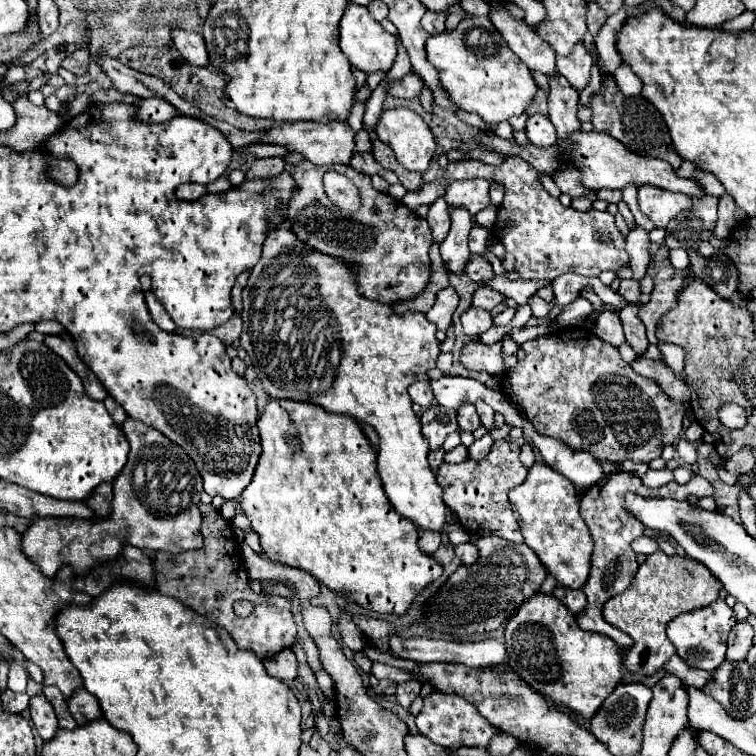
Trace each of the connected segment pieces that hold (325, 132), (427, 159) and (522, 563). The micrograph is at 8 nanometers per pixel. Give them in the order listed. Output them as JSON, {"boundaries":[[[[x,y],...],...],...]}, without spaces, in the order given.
{"boundaries":[[[[297,121],[297,123],[281,123],[275,125],[267,135],[263,143],[277,143],[285,145],[291,151],[301,153],[305,159],[309,159],[315,165],[329,165],[329,163],[349,163],[353,149],[355,149],[355,133],[349,127],[347,121]]],[[[405,107],[383,111],[377,121],[377,135],[391,145],[397,161],[409,171],[425,173],[437,153],[431,129],[417,113]]],[[[479,537],[475,539],[475,545],[481,553],[479,561],[473,567],[461,565],[439,587],[439,591],[425,605],[427,613],[421,619],[425,627],[455,637],[493,633],[517,611],[517,607],[527,597],[541,589],[541,583],[547,577],[547,569],[525,543],[513,545],[501,541],[499,537]]]]}

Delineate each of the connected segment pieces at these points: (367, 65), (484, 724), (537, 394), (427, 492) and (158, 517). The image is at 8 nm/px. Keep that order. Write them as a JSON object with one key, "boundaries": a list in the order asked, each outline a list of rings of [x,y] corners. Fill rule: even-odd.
{"boundaries":[[[[349,3],[343,19],[341,19],[341,51],[349,59],[351,67],[363,71],[363,73],[375,73],[375,71],[389,71],[395,57],[397,57],[397,37],[387,33],[367,11],[367,7],[361,7],[357,3]]],[[[433,691],[425,697],[423,709],[415,717],[415,723],[421,735],[425,735],[441,747],[487,747],[493,735],[499,733],[499,729],[493,727],[483,715],[479,715],[477,707],[469,703],[465,697],[441,691]]],[[[565,327],[523,343],[523,351],[527,357],[515,367],[507,369],[501,379],[501,391],[533,423],[537,433],[563,439],[575,449],[587,449],[599,461],[631,459],[637,463],[649,463],[661,455],[665,445],[679,441],[683,431],[683,417],[689,411],[687,405],[667,397],[667,393],[661,391],[653,379],[637,375],[621,359],[619,351],[597,339],[593,331],[585,327]]],[[[271,229],[263,243],[263,257],[251,269],[249,283],[243,289],[241,347],[247,351],[269,397],[309,401],[329,413],[343,413],[375,427],[381,439],[379,475],[393,509],[417,529],[441,533],[447,523],[443,487],[427,463],[429,447],[421,437],[419,417],[413,413],[411,397],[407,395],[411,383],[429,379],[427,371],[435,369],[439,355],[439,343],[435,339],[437,327],[419,311],[409,309],[397,315],[391,305],[363,297],[353,271],[339,257],[331,257],[299,241],[291,229]]],[[[127,419],[123,423],[123,433],[131,445],[127,463],[123,471],[115,477],[113,481],[113,499],[111,499],[111,515],[109,517],[93,517],[93,519],[77,519],[77,517],[37,517],[29,529],[23,533],[23,551],[31,561],[35,561],[41,571],[47,577],[53,577],[55,571],[63,565],[69,563],[77,575],[85,575],[95,561],[107,561],[113,555],[121,551],[123,545],[135,545],[139,549],[151,549],[151,551],[167,551],[167,553],[183,553],[187,549],[201,547],[201,513],[199,513],[199,493],[203,489],[203,479],[189,455],[173,445],[171,441],[161,441],[165,439],[157,429],[143,425],[141,421]],[[149,439],[155,441],[155,457],[149,457]],[[147,461],[157,461],[157,471],[151,481],[147,481],[145,473],[145,463]]]]}

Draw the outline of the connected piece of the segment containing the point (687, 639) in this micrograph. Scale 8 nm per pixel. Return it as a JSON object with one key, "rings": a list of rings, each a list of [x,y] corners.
{"rings":[[[717,599],[711,605],[697,609],[697,611],[689,611],[683,613],[679,617],[675,617],[669,625],[667,625],[667,637],[671,639],[671,643],[677,649],[677,655],[695,669],[703,669],[703,671],[715,671],[723,661],[725,661],[725,651],[727,651],[727,637],[733,631],[733,627],[737,625],[737,617],[735,611],[725,603],[725,599]]]}

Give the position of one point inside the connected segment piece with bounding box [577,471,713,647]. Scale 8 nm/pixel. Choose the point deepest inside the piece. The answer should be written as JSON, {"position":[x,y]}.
{"position":[613,563]}

